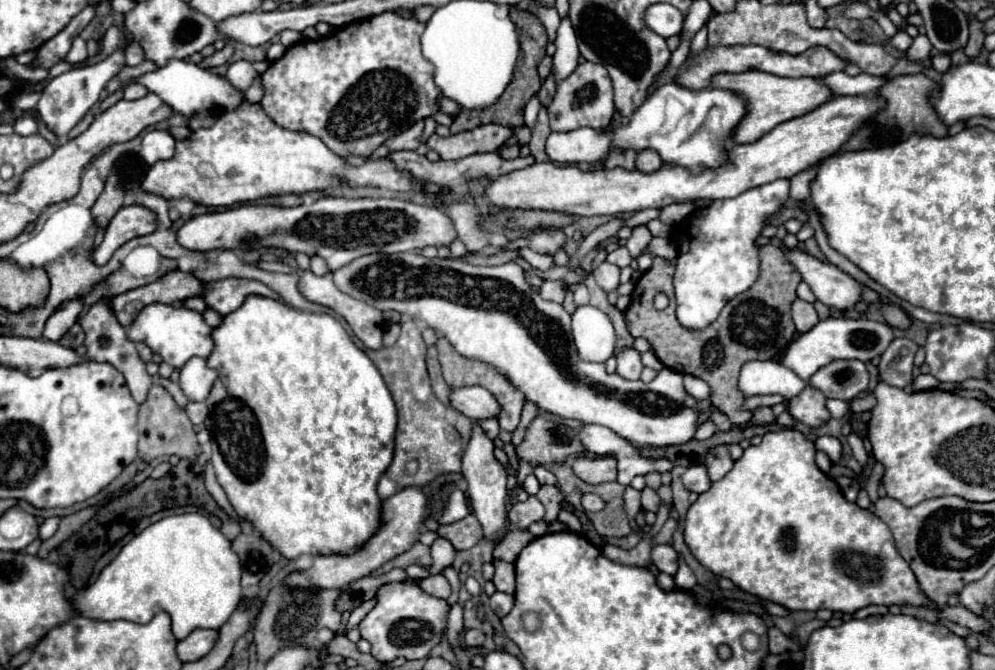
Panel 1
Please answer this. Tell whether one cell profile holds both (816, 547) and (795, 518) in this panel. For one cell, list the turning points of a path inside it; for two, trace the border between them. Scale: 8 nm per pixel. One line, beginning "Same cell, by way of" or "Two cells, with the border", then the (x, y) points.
Same cell, by way of (818, 543)

